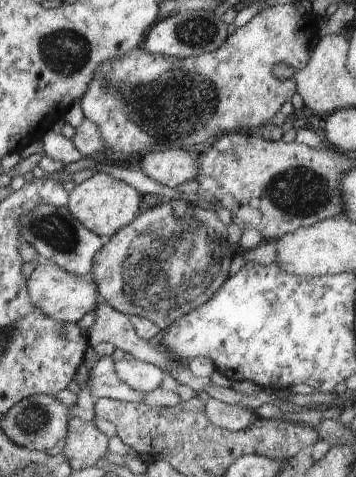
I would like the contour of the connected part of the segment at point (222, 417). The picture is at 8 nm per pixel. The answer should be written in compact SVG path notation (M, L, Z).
M214 398L205 399L205 402L205 412L210 421L227 430L246 429L259 418L254 408L227 404Z

